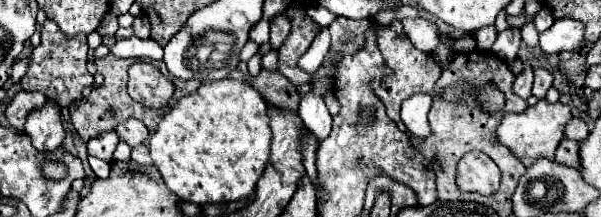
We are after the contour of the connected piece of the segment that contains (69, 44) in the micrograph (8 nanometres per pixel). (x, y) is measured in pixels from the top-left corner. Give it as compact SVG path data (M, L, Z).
M45 20L41 30L41 44L33 50L33 60L29 66L29 72L21 78L23 90L37 90L43 92L47 98L57 100L63 108L69 106L69 102L83 98L83 88L93 86L93 76L87 72L87 36L77 34L73 38L65 36L65 32L59 30L59 26L53 20Z

